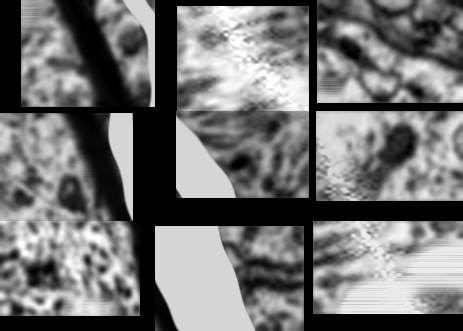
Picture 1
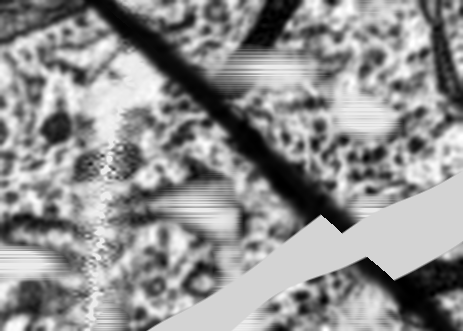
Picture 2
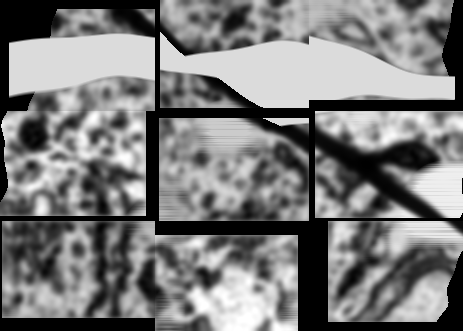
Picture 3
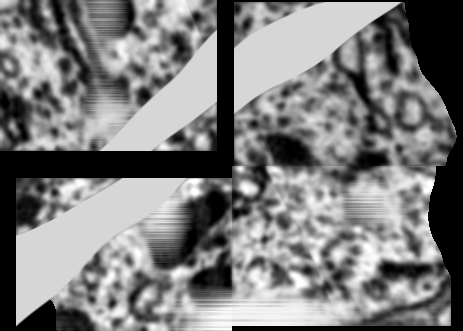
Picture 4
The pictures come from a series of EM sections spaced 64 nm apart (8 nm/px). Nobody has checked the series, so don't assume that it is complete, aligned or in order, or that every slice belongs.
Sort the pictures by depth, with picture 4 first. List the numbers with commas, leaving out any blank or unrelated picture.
4, 2, 1, 3

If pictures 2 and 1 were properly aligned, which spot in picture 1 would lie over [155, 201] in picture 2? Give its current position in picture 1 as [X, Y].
[271, 267]

